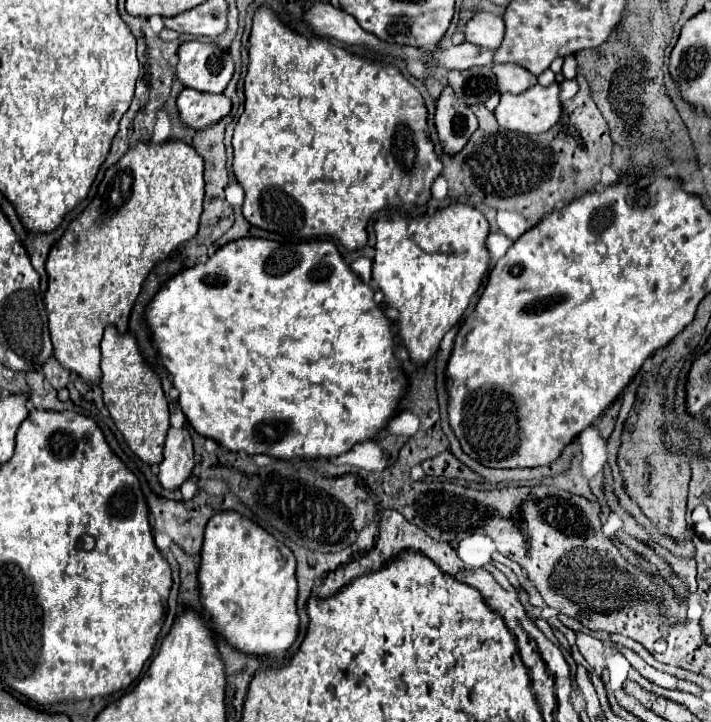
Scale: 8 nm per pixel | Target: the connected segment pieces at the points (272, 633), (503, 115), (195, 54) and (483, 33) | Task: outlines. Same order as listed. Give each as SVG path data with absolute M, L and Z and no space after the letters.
M234 510L216 512L206 526L200 552L200 602L222 634L238 650L282 658L298 636L296 558L270 532Z
M536 84L522 94L504 92L494 114L502 128L524 134L542 134L550 130L562 116L560 84Z
M200 40L182 42L178 48L178 56L180 56L180 62L176 68L176 76L188 88L220 94L220 92L224 92L224 88L228 86L228 82L234 76L234 60L232 60L230 52L226 48L220 48L218 44L200 42Z
M478 12L466 24L466 42L484 46L484 48L498 48L504 38L504 20L492 12Z

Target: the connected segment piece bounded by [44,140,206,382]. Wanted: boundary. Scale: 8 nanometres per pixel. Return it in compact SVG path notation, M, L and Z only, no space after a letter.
M140 140L118 160L118 164L106 170L94 200L76 220L70 222L62 240L50 250L46 260L48 290L44 304L48 310L54 356L64 368L74 370L90 382L100 380L100 340L104 328L114 324L118 332L126 332L128 316L150 270L166 260L180 244L196 236L204 186L202 156L190 144L180 140L166 140L160 144Z

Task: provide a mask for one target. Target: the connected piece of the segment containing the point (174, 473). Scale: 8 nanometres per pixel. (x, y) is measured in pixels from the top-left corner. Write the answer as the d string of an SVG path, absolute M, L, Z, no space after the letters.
M170 428L164 444L164 460L160 462L158 480L164 488L176 490L192 474L194 448L186 428Z

